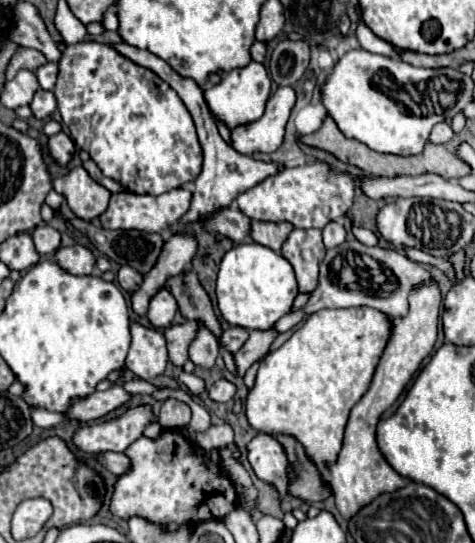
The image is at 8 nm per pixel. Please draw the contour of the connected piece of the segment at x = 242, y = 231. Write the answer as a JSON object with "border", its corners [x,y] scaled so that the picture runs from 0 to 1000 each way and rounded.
{"border":[[[474,383],[465,390],[457,390],[457,398],[448,398],[448,405],[436,405],[427,413],[432,424],[440,427],[465,427],[469,435],[486,438],[491,446],[507,449],[524,442],[528,431],[528,401],[516,398],[503,383]]]}

